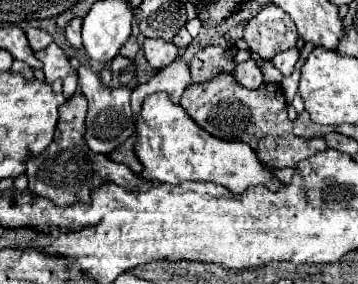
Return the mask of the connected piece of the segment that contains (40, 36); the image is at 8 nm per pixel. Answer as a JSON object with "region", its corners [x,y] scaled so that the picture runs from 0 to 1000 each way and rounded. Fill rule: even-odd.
{"region":[[[78,99],[78,106],[73,106],[73,127],[78,127],[84,169],[89,169],[95,183],[128,169],[128,162],[145,148],[145,127],[140,127],[134,113],[123,113],[123,106],[106,106],[106,99]]]}

